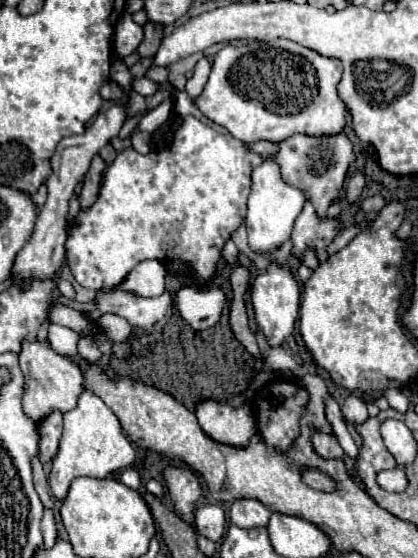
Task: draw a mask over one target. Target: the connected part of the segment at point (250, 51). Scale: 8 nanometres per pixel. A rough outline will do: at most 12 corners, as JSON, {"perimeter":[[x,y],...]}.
{"perimeter":[[223,46],[195,106],[237,140],[343,132],[343,66]]}

